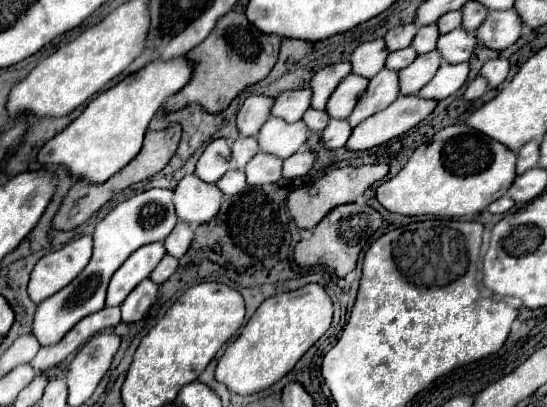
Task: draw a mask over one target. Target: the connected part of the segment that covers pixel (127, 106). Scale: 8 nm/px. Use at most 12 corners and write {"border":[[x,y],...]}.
{"border":[[151,62],[87,104],[37,154],[107,182],[143,144],[191,62]]}

